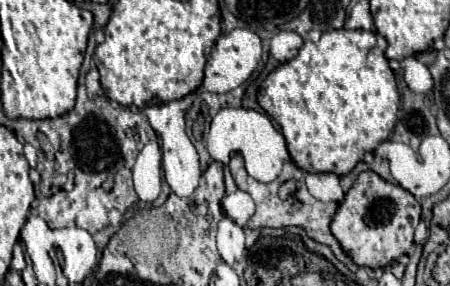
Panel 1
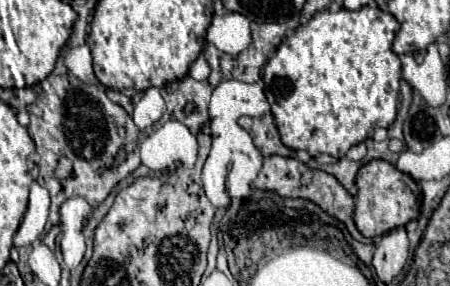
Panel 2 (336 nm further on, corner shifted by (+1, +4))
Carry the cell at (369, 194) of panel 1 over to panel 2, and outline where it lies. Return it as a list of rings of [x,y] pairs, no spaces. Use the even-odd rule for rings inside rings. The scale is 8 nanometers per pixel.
[[[371,160],[361,166],[357,172],[357,196],[355,196],[355,226],[365,238],[381,236],[389,230],[407,226],[409,220],[415,220],[419,216],[419,196],[409,186],[413,182],[407,174],[399,172],[393,164],[385,160]]]

